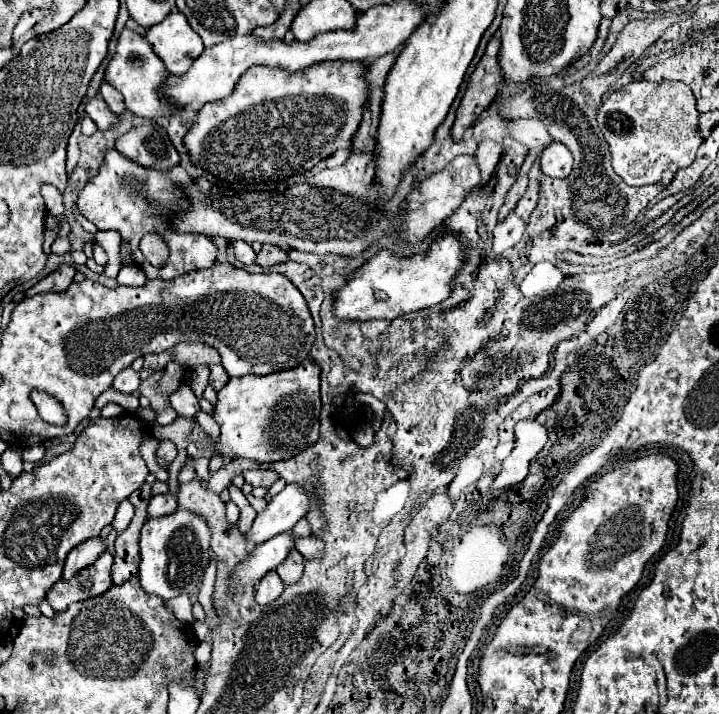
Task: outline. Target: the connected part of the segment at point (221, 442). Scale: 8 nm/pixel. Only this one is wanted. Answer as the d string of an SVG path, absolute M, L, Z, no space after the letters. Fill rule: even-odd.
M304 360L300 366L268 376L242 376L230 378L218 392L212 418L220 426L220 438L210 440L216 454L236 460L246 458L254 462L288 460L318 440L320 416L320 366ZM304 394L304 396L300 396ZM266 424L266 428L258 428Z

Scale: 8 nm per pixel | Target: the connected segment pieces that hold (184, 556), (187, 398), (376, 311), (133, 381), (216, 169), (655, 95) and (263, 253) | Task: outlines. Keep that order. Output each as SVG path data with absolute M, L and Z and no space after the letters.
M176 510L174 514L146 520L140 532L140 586L146 594L156 594L162 600L180 594L194 594L200 588L204 570L210 564L210 530L202 516Z
M182 384L176 392L172 392L170 406L176 410L178 416L186 416L186 418L196 416L196 412L200 410L198 398L194 396L194 392L186 384Z
M454 234L438 236L426 254L400 258L390 250L380 250L336 292L334 316L340 320L392 320L406 312L422 310L440 304L452 292L452 282L464 266L464 248Z
M130 366L124 368L116 378L114 378L114 388L124 392L124 394L132 394L138 390L138 384L140 384L140 376L138 372L134 372Z
M320 62L320 64L308 66L300 72L284 72L284 68L268 68L268 66L258 64L256 68L250 68L248 72L244 72L244 76L238 80L232 96L228 96L226 100L220 100L220 102L208 102L198 110L194 126L184 136L184 146L188 150L188 156L196 166L204 168L206 172L214 174L216 178L220 178L224 182L232 182L232 184L238 184L238 182L240 184L282 182L282 180L288 180L290 176L304 174L306 170L310 170L314 164L328 158L336 150L352 146L352 136L358 130L360 120L362 120L362 106L368 102L368 82L366 82L364 74L366 74L366 66L362 62Z
M634 80L604 100L596 120L610 146L614 172L630 186L656 184L666 170L690 166L702 144L696 98L684 82Z
M264 244L262 250L256 254L256 264L262 268L270 268L270 266L280 264L284 260L288 260L288 254L282 248L270 246L270 244Z

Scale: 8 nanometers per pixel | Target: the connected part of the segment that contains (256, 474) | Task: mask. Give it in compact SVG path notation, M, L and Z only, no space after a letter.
M246 470L244 472L244 480L250 484L250 486L262 486L262 488L270 488L276 480L278 480L278 474L276 472L270 472L270 470Z

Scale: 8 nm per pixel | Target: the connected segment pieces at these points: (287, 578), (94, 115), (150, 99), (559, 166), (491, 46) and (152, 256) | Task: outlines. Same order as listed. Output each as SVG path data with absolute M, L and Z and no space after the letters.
M292 550L292 556L288 556L288 560L284 560L284 564L280 564L280 568L276 568L280 580L284 584L294 584L300 580L302 572L304 572L304 558L298 550Z
M92 98L92 100L88 100L84 110L86 110L86 114L96 122L98 130L106 130L106 128L110 128L110 126L118 120L118 116L116 116L114 112L110 112L108 104L104 104L102 98Z
M124 28L124 32L118 38L118 44L116 44L116 54L110 58L110 62L106 66L104 80L124 96L126 108L142 118L158 118L158 116L174 114L178 108L168 106L166 100L162 100L158 96L158 88L164 84L166 76L168 76L168 70L164 68L162 60L154 54L148 40L140 34L136 34L134 30Z
M552 142L540 156L540 168L550 178L566 178L572 170L572 154L564 144Z
M492 38L488 42L488 48L478 62L476 70L470 76L468 88L464 92L462 104L458 106L456 112L456 122L452 128L452 138L462 140L466 128L478 120L478 116L494 102L498 96L500 84L502 84L502 68L498 64L498 50L500 50L500 40Z
M146 234L140 240L140 250L146 256L146 260L156 268L160 268L168 260L168 254L170 254L168 244L164 244L164 238L160 234Z

